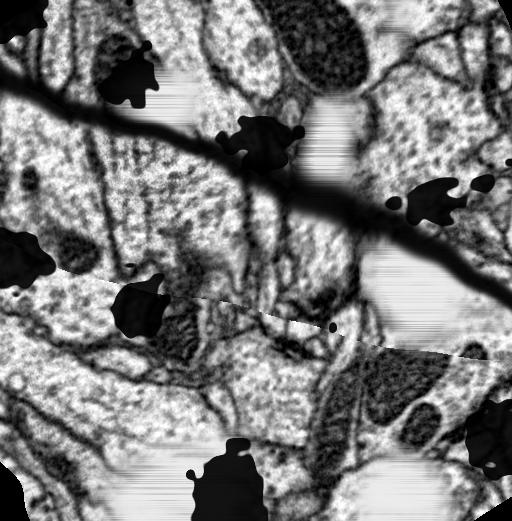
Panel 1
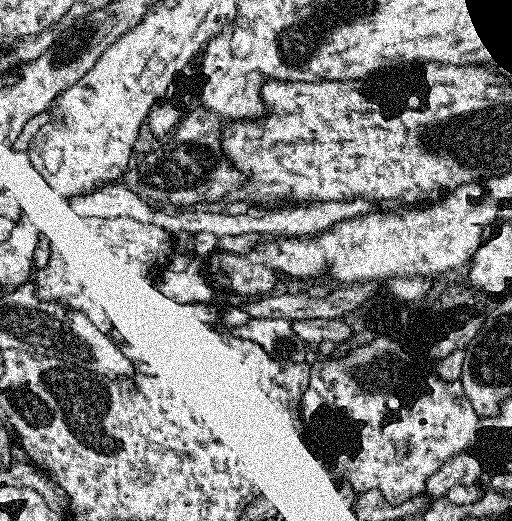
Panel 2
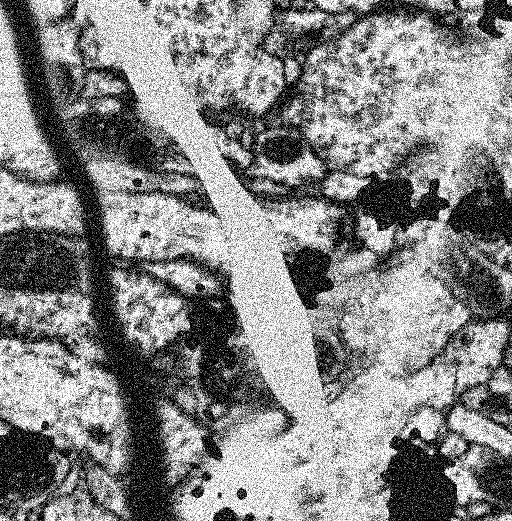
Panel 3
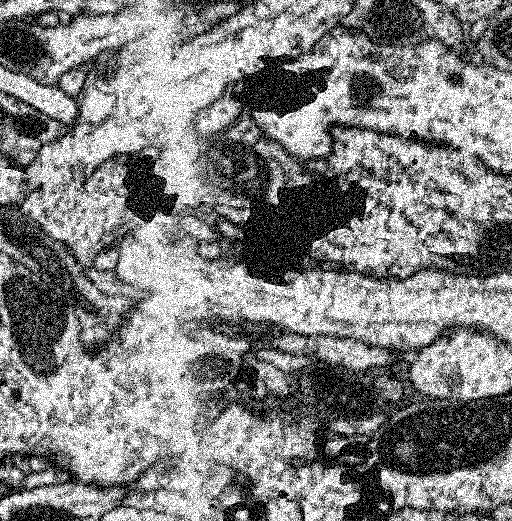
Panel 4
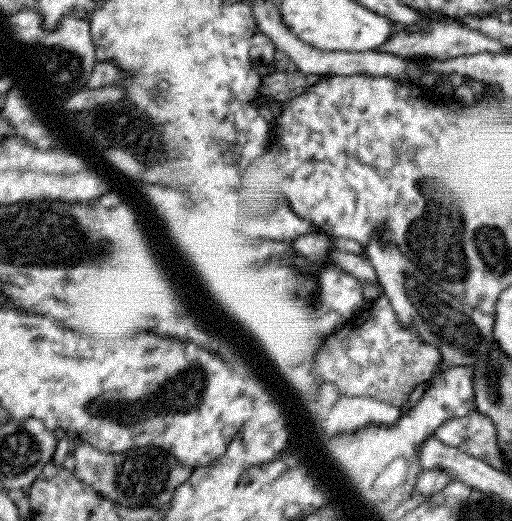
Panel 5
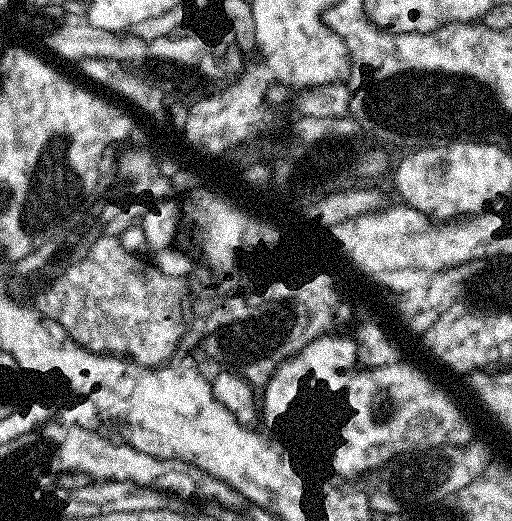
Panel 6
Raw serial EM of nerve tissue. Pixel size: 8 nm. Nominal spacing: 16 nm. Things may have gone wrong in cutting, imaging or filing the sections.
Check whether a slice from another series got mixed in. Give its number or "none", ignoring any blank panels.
none

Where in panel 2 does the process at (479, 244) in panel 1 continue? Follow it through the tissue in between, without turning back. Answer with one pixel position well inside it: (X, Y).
(262, 507)

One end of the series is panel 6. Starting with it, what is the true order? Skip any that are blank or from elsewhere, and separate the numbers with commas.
6, 4, 3, 1, 5, 2

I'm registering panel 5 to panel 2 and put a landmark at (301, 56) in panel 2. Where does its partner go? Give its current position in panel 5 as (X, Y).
(184, 376)

